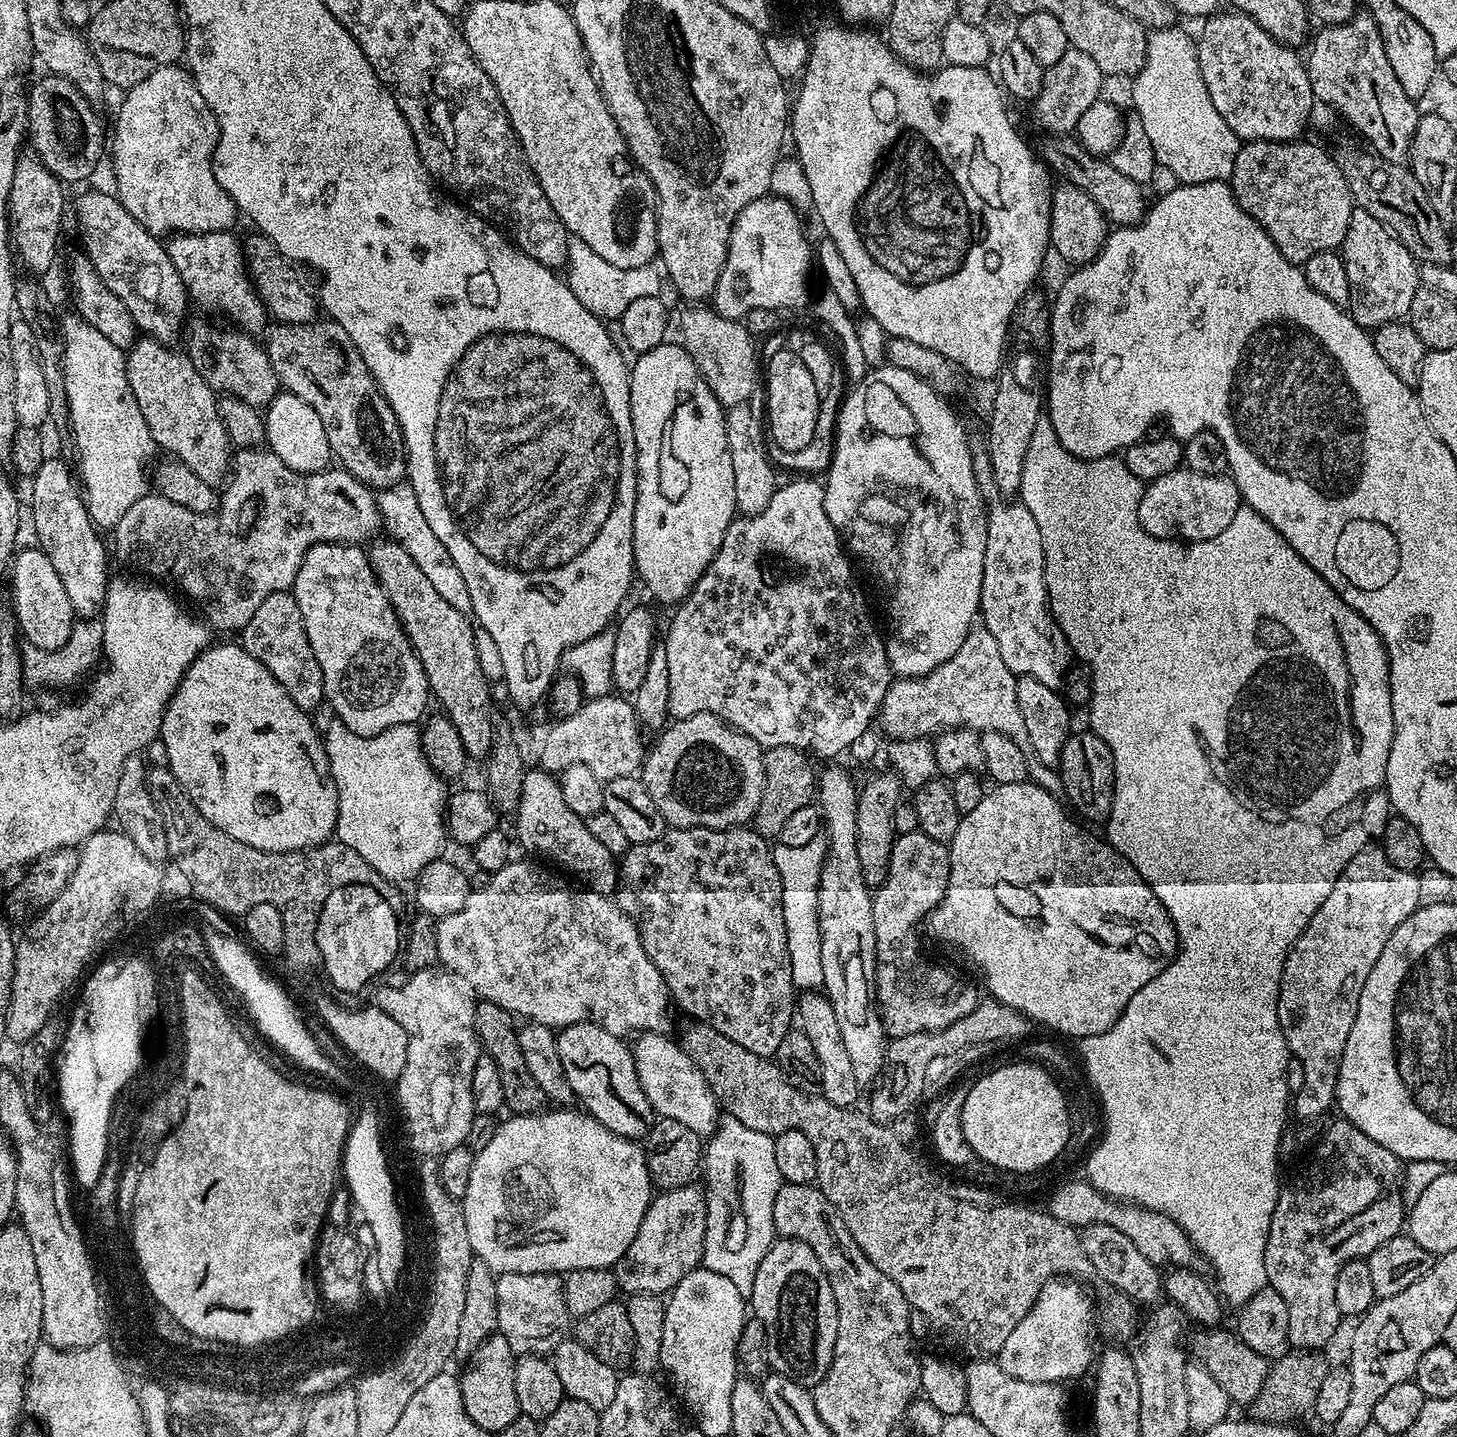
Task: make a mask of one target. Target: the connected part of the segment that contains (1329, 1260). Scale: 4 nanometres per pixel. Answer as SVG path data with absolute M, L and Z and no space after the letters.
M1336 1118L1336 1121L1325 1130L1320 1136L1320 1141L1316 1144L1316 1153L1312 1156L1312 1161L1308 1164L1308 1169L1293 1182L1292 1185L1281 1187L1280 1197L1274 1206L1274 1214L1270 1218L1270 1230L1266 1238L1266 1278L1267 1287L1278 1290L1282 1294L1282 1302L1286 1302L1288 1313L1290 1314L1290 1334L1288 1335L1289 1345L1296 1350L1324 1350L1327 1344L1331 1342L1332 1335L1340 1328L1342 1317L1338 1310L1338 1302L1334 1302L1334 1286L1338 1282L1338 1274L1342 1266L1348 1260L1357 1258L1367 1258L1382 1242L1390 1238L1401 1235L1402 1229L1406 1224L1406 1209L1404 1207L1402 1189L1402 1161L1399 1156L1394 1155L1386 1146L1378 1146L1374 1138L1366 1138L1366 1134L1358 1126L1354 1126L1348 1120Z

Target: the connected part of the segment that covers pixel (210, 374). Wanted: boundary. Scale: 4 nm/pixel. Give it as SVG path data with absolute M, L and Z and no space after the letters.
M189 319L186 324L186 354L194 370L202 374L202 382L206 382L206 386L210 386L213 392L237 396L250 406L263 409L282 391L278 374L274 374L274 366L268 357L267 347L261 341L259 344L256 341L259 339L253 338L249 333L232 326L223 327L219 328L208 320Z

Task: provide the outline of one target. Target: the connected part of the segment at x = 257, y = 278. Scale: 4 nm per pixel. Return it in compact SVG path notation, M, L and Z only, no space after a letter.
M259 234L251 235L242 240L244 259L248 266L248 275L252 278L256 293L268 309L269 317L282 324L311 324L318 316L318 300L313 289L311 292L300 281L300 276L296 273L297 265L287 260L270 238Z

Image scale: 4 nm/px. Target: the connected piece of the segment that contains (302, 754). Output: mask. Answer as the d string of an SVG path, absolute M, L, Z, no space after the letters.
M216 642L205 648L186 670L182 682L177 686L164 712L158 740L159 743L164 743L164 752L168 755L166 766L174 774L177 785L183 788L184 793L192 799L192 805L210 822L214 822L214 826L218 826L218 830L226 830L230 838L238 842L246 842L246 846L254 846L258 850L301 852L304 848L317 848L319 844L331 841L336 831L336 819L338 818L336 782L332 777L321 733L318 728L316 732L312 719L309 713L297 706L294 698L290 698L290 694L286 694L282 682L278 682L278 678L274 678L274 674L270 674L270 670L266 670L266 666L258 662L258 658L246 654L246 650L239 643L219 644Z

